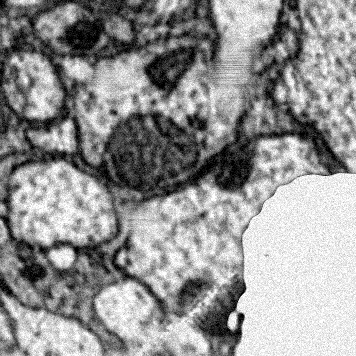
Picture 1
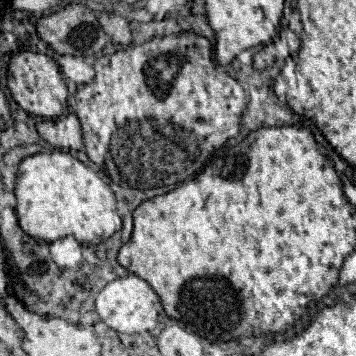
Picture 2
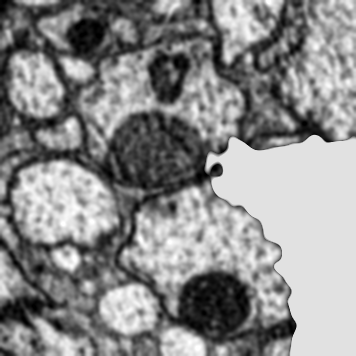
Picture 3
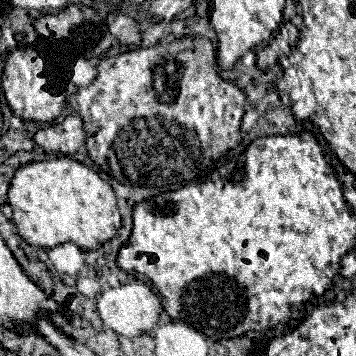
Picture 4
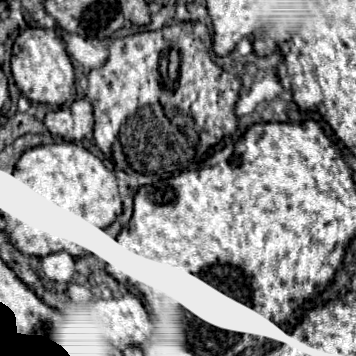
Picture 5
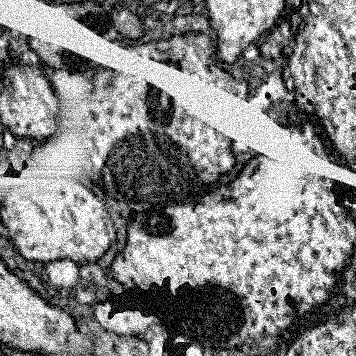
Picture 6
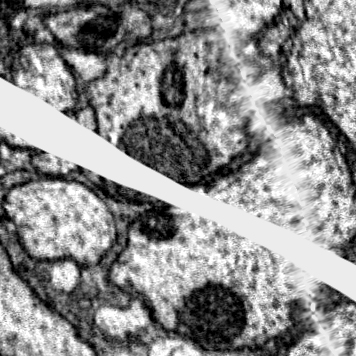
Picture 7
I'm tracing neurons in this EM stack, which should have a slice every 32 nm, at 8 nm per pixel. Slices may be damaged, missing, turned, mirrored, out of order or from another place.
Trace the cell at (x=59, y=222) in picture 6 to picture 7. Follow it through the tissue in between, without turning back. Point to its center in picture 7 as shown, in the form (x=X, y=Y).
(x=57, y=216)

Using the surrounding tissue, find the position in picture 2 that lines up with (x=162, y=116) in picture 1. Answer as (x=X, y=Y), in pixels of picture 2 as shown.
(x=159, y=117)

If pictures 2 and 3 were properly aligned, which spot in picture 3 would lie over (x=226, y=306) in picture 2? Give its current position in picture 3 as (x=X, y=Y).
(x=230, y=303)

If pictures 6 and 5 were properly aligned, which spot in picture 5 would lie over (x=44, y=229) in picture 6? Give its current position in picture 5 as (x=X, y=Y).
(x=54, y=195)

